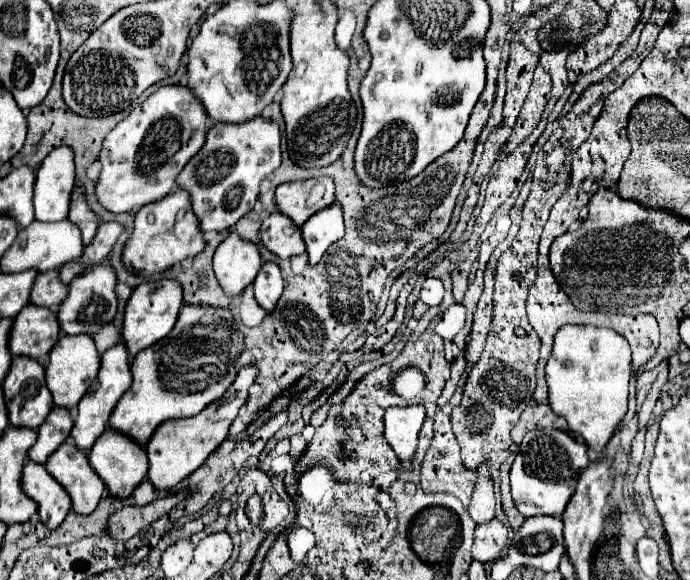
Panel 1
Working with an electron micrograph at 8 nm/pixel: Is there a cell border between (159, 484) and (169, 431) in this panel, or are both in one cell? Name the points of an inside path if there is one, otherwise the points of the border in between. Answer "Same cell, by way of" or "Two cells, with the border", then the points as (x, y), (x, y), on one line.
Same cell, by way of (175, 458)

